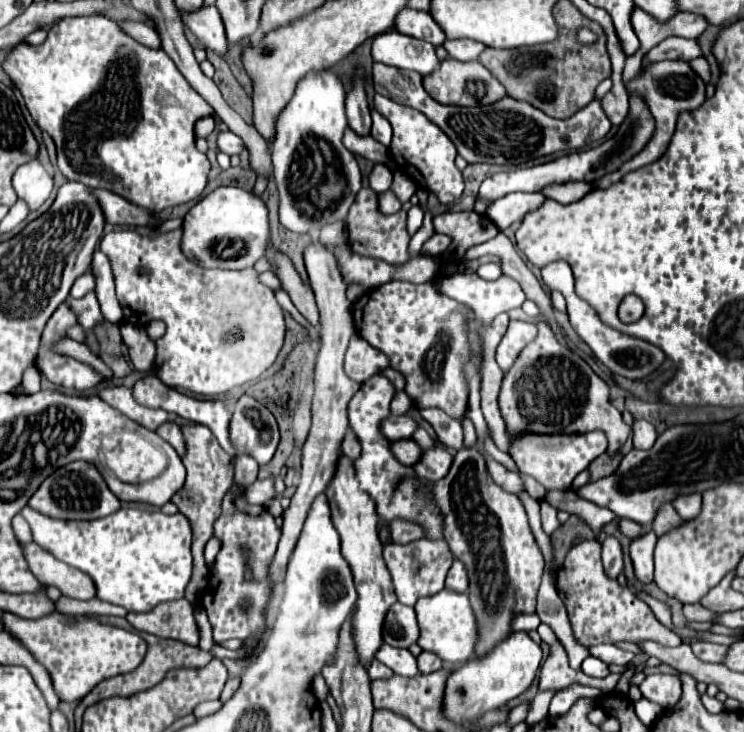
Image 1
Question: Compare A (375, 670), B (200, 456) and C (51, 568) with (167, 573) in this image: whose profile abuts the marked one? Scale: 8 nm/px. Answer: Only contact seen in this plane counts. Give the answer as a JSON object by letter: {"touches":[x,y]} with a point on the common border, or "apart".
{"A":"apart","B":{"touches":[190,549]},"C":{"touches":[67,564]}}

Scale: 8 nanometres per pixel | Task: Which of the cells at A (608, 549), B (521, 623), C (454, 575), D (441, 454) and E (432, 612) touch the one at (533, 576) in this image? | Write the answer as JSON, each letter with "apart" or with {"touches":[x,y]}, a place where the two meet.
{"A":"apart","B":{"touches":[518,613]},"C":{"touches":[466,572]},"D":{"touches":[446,473]},"E":{"touches":[476,620]}}

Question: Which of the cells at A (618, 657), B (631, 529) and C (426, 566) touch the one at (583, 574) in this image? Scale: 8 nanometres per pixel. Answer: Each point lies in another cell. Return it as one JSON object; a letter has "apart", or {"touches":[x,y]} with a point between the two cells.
{"A":{"touches":[601,643]},"B":"apart","C":"apart"}

